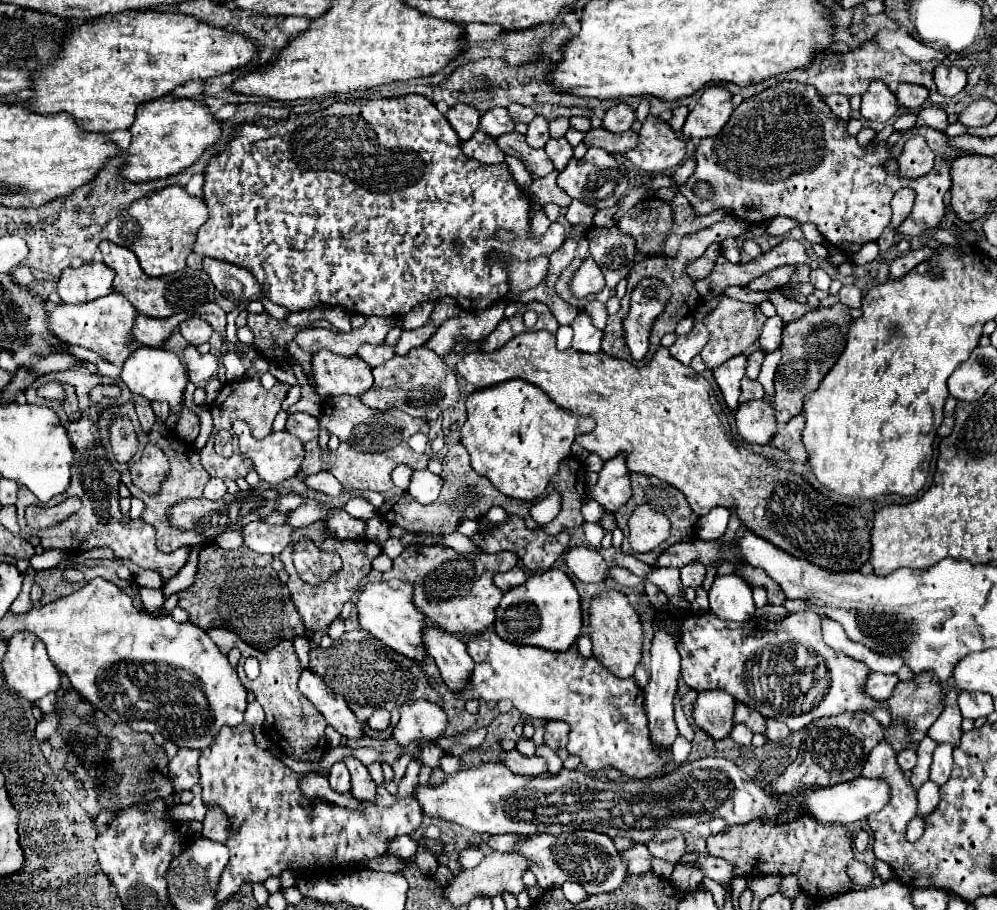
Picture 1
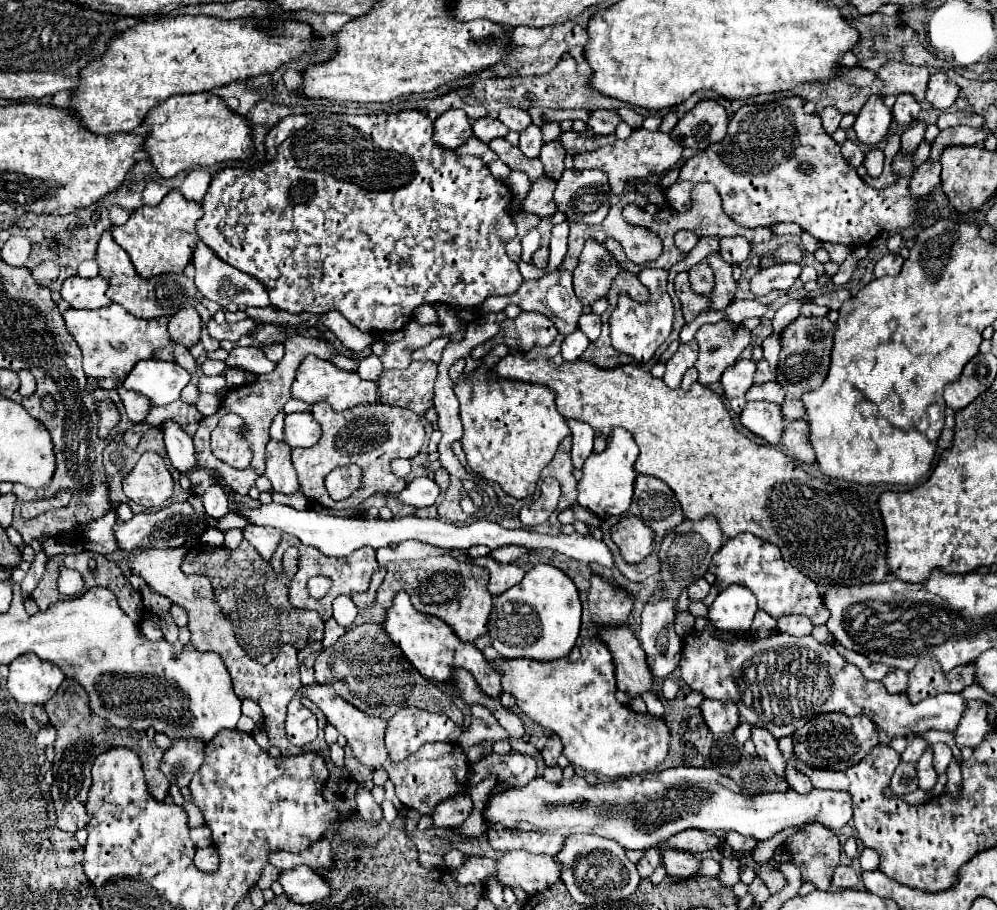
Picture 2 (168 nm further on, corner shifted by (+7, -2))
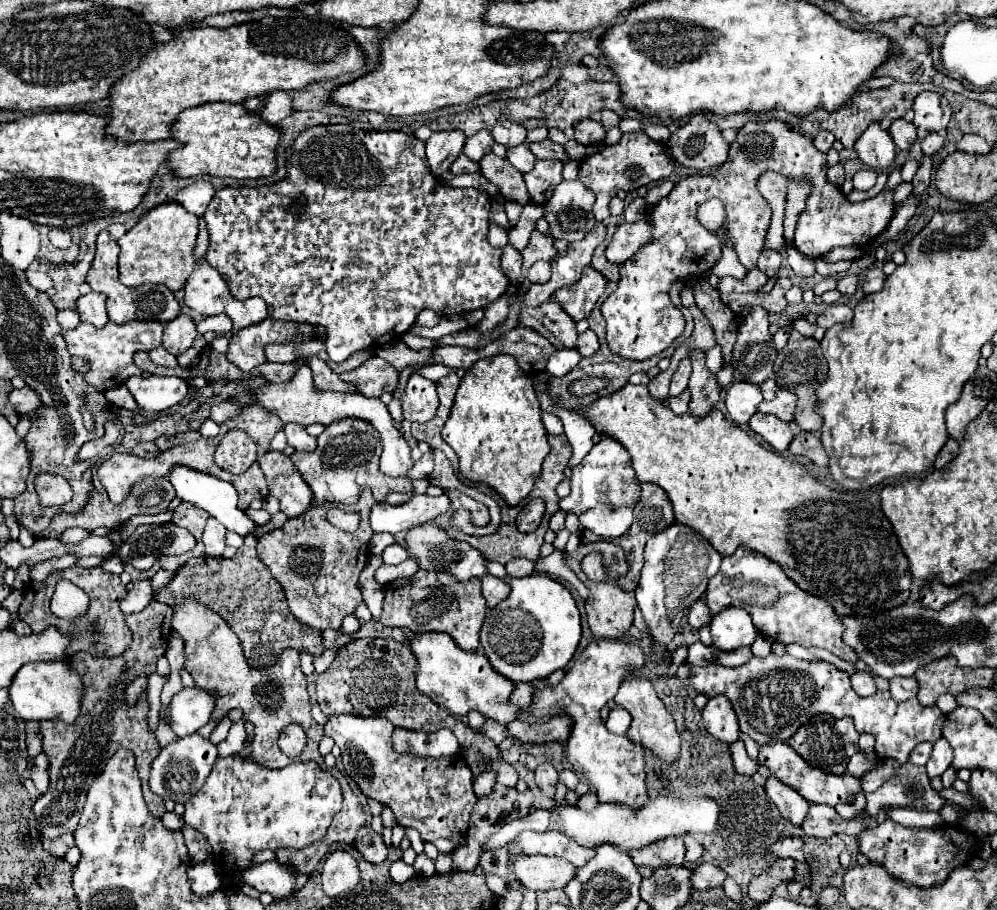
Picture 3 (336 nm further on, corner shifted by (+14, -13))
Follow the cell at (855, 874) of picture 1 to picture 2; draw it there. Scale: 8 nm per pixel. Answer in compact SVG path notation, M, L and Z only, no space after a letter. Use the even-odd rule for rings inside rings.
M839 865L835 869L835 875L833 875L833 887L835 889L849 889L849 887L855 887L857 883L859 883L859 875L855 873L853 867Z

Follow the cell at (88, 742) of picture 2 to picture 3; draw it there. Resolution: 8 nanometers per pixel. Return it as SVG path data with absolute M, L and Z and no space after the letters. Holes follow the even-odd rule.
M152 600L142 612L138 614L126 614L126 624L132 632L132 642L130 642L130 648L122 654L122 656L114 656L114 658L108 658L108 656L102 656L102 658L96 658L88 652L78 652L74 658L70 658L70 666L74 670L80 672L84 684L86 684L86 694L84 694L84 702L90 702L90 704L82 704L82 712L80 716L76 718L74 724L66 724L62 720L44 720L40 722L40 730L42 730L42 744L43 751L47 754L48 760L50 760L50 792L46 792L42 798L36 800L36 804L32 806L32 814L34 818L38 820L38 832L40 832L40 842L44 846L46 852L50 852L54 858L64 858L64 854L68 852L70 846L74 846L74 828L78 826L78 820L82 816L82 808L84 808L84 802L86 802L86 788L90 788L92 780L96 778L96 772L102 772L102 768L106 766L106 760L112 758L112 754L120 748L128 748L134 752L136 756L136 768L138 768L138 774L140 774L140 780L142 780L142 790L144 790L144 800L148 804L148 810L152 816L156 818L162 818L164 816L164 800L160 796L156 796L154 792L150 792L148 788L148 774L150 774L150 764L152 760L156 758L156 754L160 752L160 746L156 742L156 736L150 728L146 728L148 724L148 700L146 700L146 692L140 696L140 700L136 702L136 706L124 706L124 692L126 692L126 684L142 674L152 674L154 668L156 668L156 660L158 656L164 656L166 654L166 642L168 642L168 636L170 636L170 628L172 628L172 614L174 614L174 608L172 606L166 606L166 604L160 604L156 600Z

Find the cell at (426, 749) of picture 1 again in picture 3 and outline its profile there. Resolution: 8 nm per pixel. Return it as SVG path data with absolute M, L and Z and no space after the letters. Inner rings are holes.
M342 714L330 718L324 726L326 736L334 738L342 750L346 774L358 784L366 798L388 806L398 818L400 826L412 826L420 832L424 842L432 842L440 854L452 854L468 830L468 820L478 802L472 790L472 772L464 756L424 758L398 754L392 746L396 726L380 716L364 718L356 714Z

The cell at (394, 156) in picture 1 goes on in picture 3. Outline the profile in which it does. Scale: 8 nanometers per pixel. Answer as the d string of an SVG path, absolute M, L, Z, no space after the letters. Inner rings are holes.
M330 124L330 126L314 126L304 130L294 144L288 148L288 176L282 182L272 186L238 186L238 188L222 188L216 192L210 202L204 220L210 230L210 248L204 254L204 260L220 272L224 282L230 288L230 294L238 300L246 300L250 296L260 296L270 306L270 318L274 320L290 320L290 322L308 322L326 328L326 348L332 362L344 362L352 352L360 348L376 348L388 342L396 342L404 336L404 332L416 322L416 316L428 308L438 316L454 316L466 314L470 310L486 308L498 296L502 296L508 288L508 278L500 266L502 250L490 246L486 240L488 232L488 212L490 212L490 196L478 192L476 188L448 188L438 184L438 178L430 172L424 142L404 132L366 132L354 130L348 124Z

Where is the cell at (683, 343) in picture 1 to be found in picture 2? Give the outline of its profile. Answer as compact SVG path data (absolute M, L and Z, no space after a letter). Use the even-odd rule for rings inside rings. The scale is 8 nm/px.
M693 339L693 341L689 341L689 343L681 343L679 349L675 351L675 355L667 361L667 369L665 369L663 381L665 381L671 389L679 387L681 377L685 375L685 371L695 365L697 353L699 353L699 345L697 345L697 341Z

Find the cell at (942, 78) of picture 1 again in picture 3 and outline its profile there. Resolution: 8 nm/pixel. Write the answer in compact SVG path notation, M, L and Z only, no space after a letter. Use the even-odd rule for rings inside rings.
M920 92L914 100L914 126L926 132L942 132L946 130L952 110L944 96L936 92Z

